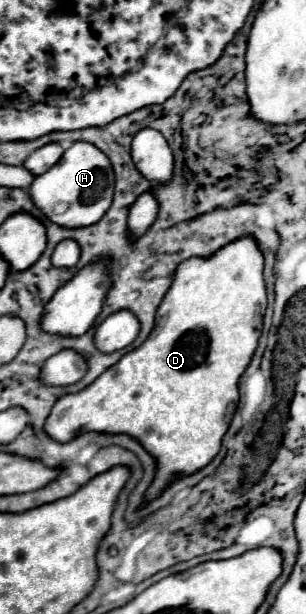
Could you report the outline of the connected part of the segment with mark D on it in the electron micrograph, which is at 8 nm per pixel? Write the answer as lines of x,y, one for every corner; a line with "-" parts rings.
250,236
226,244
210,258
184,260
176,268
172,286
156,310
154,330
144,344
122,356
118,364
110,366
82,392
62,396
44,424
46,436
60,444
70,442
84,432
132,436
156,460
156,476
144,492
142,506
158,498
178,478
204,468
220,450
222,436
226,434
238,404
238,378
250,364
258,346
266,310
262,268
262,252
258,252
258,246

